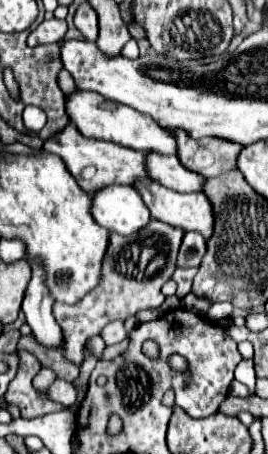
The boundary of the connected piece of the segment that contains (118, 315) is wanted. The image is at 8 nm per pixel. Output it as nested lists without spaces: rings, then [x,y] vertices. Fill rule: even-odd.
[[[151,219],[151,223],[147,223],[147,227],[143,227],[143,231],[137,231],[135,235],[109,235],[99,287],[95,287],[95,291],[89,291],[81,299],[81,303],[67,305],[57,301],[53,305],[53,315],[67,335],[67,349],[64,354],[71,363],[76,366],[83,364],[83,347],[87,339],[101,333],[101,329],[109,321],[127,319],[141,309],[161,307],[161,303],[165,301],[161,299],[161,287],[171,279],[173,271],[177,269],[175,263],[183,233],[185,231],[179,231],[179,227],[171,227],[163,221]],[[155,279],[161,279],[161,285]]]

